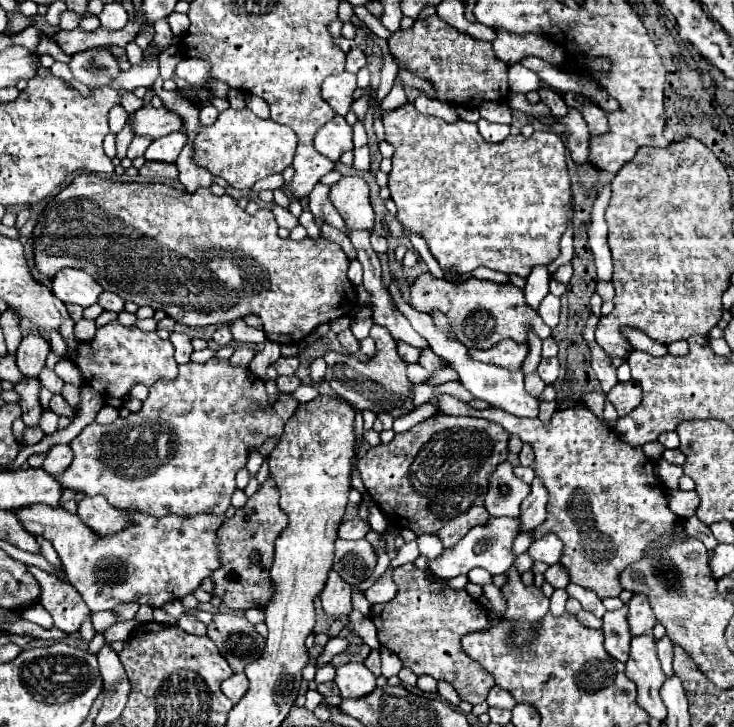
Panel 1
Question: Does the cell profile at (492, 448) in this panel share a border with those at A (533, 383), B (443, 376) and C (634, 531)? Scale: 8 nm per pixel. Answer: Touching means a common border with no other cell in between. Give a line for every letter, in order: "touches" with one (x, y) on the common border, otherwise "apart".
A: apart
B: apart
C: touches (478, 417)

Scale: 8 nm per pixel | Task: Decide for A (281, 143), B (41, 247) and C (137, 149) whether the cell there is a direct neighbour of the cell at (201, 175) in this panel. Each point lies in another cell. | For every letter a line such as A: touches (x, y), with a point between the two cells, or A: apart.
A: touches (199, 165)
B: touches (197, 189)
C: apart

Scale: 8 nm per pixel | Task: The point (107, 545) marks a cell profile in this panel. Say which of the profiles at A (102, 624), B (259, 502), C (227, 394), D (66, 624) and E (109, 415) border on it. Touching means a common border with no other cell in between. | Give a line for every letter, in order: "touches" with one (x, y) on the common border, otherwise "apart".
A: touches (103, 610)
B: touches (218, 548)
C: touches (173, 513)
D: touches (80, 595)
E: apart

